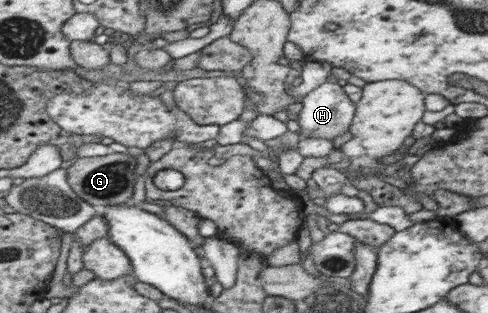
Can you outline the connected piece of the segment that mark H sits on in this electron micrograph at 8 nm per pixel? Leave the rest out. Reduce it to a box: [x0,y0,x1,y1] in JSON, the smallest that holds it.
[297,82,355,141]

